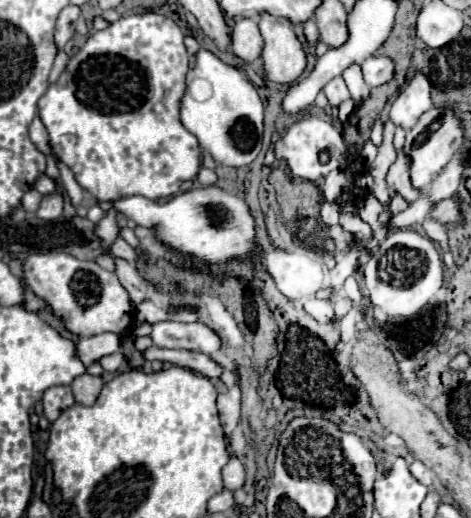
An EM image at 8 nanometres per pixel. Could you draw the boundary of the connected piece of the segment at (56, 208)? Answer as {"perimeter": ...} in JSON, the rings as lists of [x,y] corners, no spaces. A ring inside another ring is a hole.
{"perimeter":[[[56,192],[56,194],[50,194],[50,196],[44,196],[42,198],[42,204],[36,212],[38,218],[42,220],[56,220],[60,214],[62,214],[62,192]]]}

